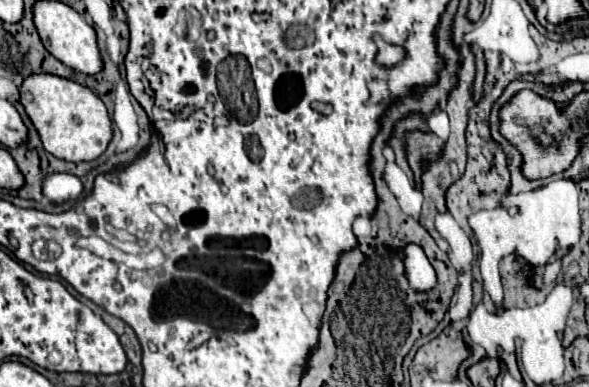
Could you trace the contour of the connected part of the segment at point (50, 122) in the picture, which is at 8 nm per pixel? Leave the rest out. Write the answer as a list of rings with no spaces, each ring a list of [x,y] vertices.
[[[32,74],[24,80],[20,102],[36,126],[44,148],[68,162],[92,162],[102,156],[112,140],[112,120],[104,102],[86,86],[52,74]]]

